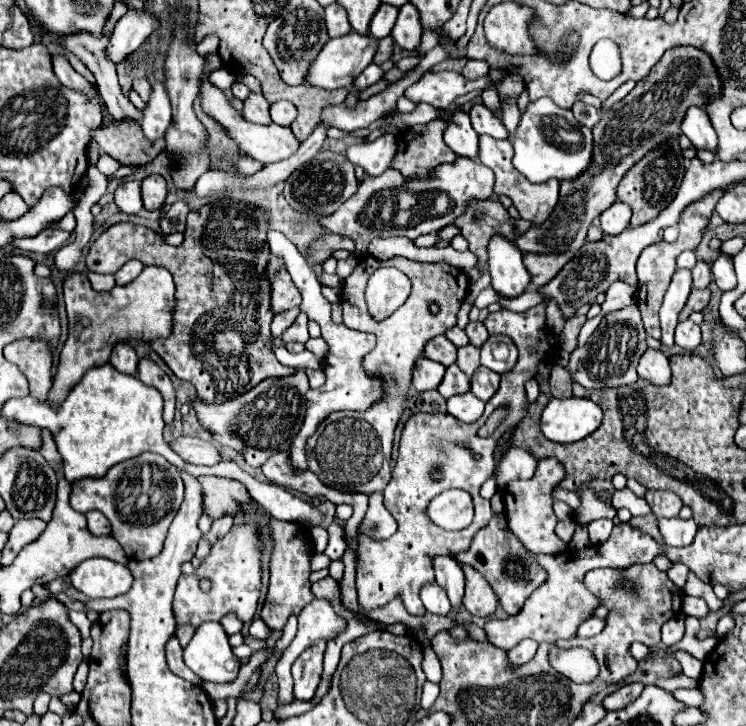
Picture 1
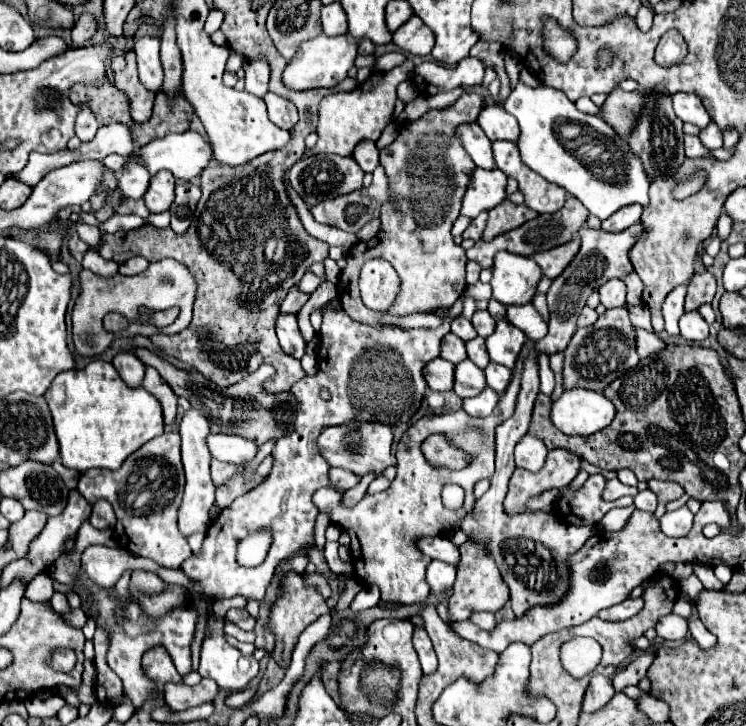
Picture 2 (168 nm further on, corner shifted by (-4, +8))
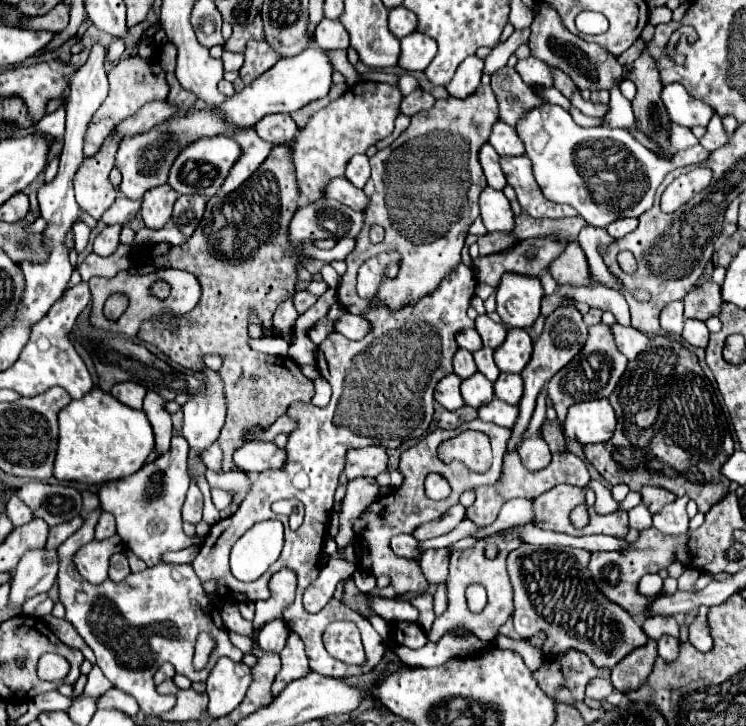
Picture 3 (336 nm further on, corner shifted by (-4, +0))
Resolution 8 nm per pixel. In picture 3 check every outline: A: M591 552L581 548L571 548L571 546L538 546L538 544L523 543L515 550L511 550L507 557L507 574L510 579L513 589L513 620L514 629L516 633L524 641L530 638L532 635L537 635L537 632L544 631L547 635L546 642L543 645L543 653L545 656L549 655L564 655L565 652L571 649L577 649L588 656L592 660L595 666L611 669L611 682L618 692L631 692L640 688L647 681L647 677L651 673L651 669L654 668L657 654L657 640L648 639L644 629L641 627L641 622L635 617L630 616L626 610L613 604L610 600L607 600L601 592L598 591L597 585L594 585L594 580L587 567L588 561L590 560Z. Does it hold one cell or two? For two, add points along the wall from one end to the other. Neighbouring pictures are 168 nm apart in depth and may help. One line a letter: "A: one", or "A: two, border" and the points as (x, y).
A: two, border (649, 639), (644, 644), (630, 651), (610, 668)

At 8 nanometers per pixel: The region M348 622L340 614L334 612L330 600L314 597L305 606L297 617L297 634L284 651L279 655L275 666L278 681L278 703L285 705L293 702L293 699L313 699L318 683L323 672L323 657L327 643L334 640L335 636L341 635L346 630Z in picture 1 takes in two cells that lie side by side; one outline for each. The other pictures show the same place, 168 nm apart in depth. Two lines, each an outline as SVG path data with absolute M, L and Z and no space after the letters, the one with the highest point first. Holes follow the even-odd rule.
M314 597L310 603L303 608L302 612L300 612L300 615L297 617L297 634L294 637L294 640L292 640L292 643L279 655L280 657L278 657L275 666L275 673L278 676L277 702L279 705L288 705L293 702L293 677L291 675L291 669L296 658L314 643L330 643L330 640L334 640L335 636L341 635L341 632L344 632L347 626L348 622L346 622L346 618L342 618L340 614L336 614L330 600L326 600L326 598Z
M314 643L302 652L292 665L293 696L298 700L313 699L323 672L323 657L327 643Z

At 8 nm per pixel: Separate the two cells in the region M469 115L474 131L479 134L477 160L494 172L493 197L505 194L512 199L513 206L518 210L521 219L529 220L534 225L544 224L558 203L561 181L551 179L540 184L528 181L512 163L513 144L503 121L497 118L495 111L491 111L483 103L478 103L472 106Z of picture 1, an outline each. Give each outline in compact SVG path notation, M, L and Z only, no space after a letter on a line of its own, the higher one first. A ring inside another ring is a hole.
M474 104L469 115L477 134L488 135L497 140L510 138L503 121L498 119L495 111L491 111L485 104Z
M479 135L477 160L494 172L493 197L505 194L512 199L513 206L518 210L521 219L529 220L534 225L542 225L558 203L561 181L551 179L540 184L528 181L522 173L516 170L512 163L513 155L513 144L510 138L497 140L488 135Z

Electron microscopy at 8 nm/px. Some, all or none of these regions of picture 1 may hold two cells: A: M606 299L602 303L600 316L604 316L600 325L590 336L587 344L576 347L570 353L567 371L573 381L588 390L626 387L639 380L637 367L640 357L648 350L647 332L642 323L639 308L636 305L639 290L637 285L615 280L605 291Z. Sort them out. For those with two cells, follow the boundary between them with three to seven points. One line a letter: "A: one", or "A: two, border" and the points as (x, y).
A: two, border (635, 305), (626, 305), (620, 309), (609, 311), (604, 316)

